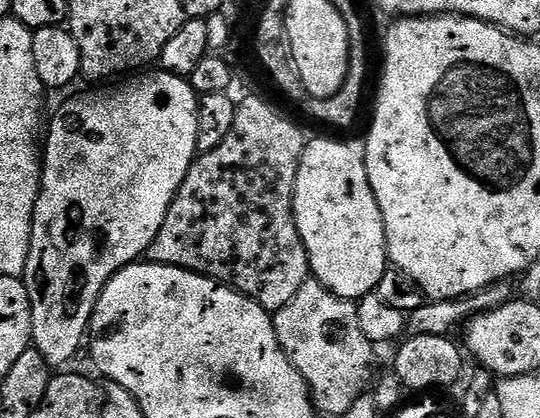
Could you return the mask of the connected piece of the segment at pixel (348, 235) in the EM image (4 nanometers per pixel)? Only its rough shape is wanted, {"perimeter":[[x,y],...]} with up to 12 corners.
{"perimeter":[[304,145],[294,217],[311,274],[359,301],[390,269],[364,153]]}

